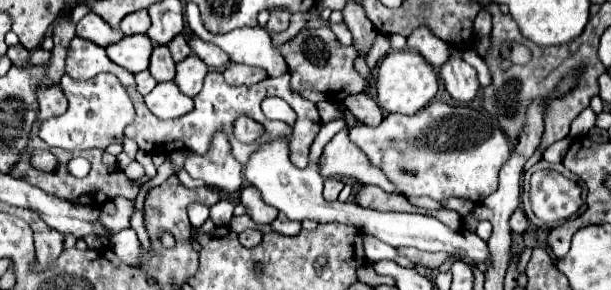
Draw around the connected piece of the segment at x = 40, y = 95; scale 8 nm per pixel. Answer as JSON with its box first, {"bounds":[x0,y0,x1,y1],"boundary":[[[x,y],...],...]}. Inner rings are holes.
{"bounds":[35,84,67,120],"boundary":[[[41,84],[35,88],[37,104],[39,104],[39,120],[47,120],[53,116],[61,116],[67,112],[67,98],[59,84]]]}

